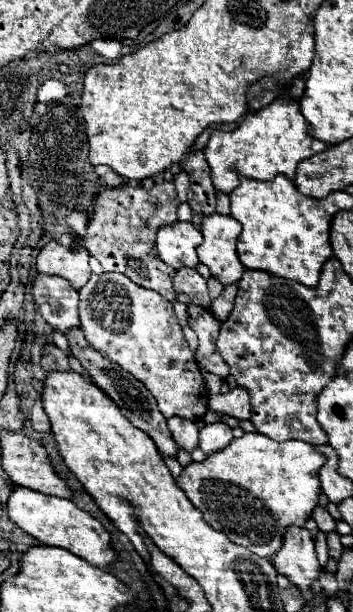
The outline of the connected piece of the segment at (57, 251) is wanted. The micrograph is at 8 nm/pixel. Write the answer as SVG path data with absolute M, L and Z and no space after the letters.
M77 239L77 248L65 248L57 241L51 241L37 256L37 270L49 276L61 276L69 280L69 284L79 290L87 284L91 276L89 268L89 252L83 248L83 243Z

